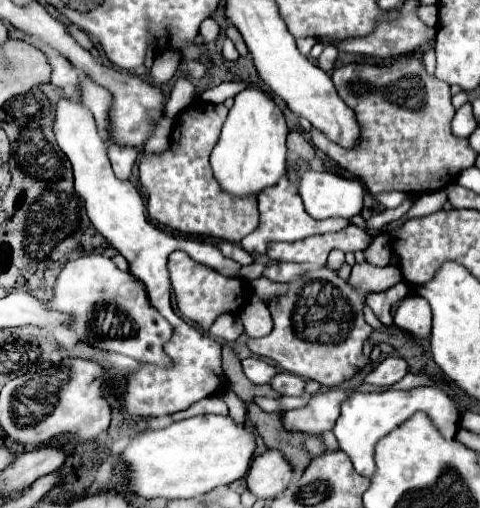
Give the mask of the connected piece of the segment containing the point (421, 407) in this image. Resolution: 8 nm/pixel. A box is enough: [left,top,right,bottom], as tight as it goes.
[332,387,460,477]

